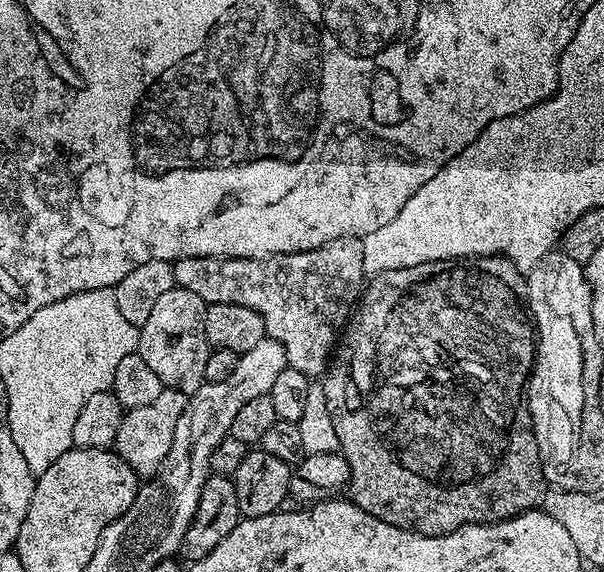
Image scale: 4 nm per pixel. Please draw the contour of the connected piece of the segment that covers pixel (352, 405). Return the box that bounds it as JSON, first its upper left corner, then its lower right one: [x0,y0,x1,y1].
[323,256,547,538]

